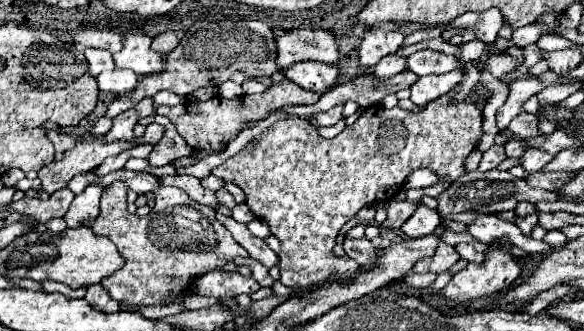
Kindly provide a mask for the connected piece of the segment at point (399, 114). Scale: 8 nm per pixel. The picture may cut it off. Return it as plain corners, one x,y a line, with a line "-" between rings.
457,83
449,93
441,95
439,99
427,103
423,111
405,111
399,105
393,109
385,109
381,105
367,107
361,117
347,129
343,129
333,139
325,139
319,131
301,117
289,117
277,121
265,133
253,139
251,145
241,149
235,157
227,159
223,165
213,169
213,175
223,177
239,185
245,193
245,203
249,205
251,213
259,219
265,217
271,233
281,241
279,251
279,267
281,267
281,283
299,291
323,285
329,279
351,279
355,277
359,265
349,257
335,257
333,247
339,229
363,207
373,203
385,203
393,199
407,175
413,169
427,167
431,169
439,181
451,179
457,181
463,177
465,159
477,147
483,135
483,107
493,97
489,87
473,87
471,93
455,103
453,95
461,89

